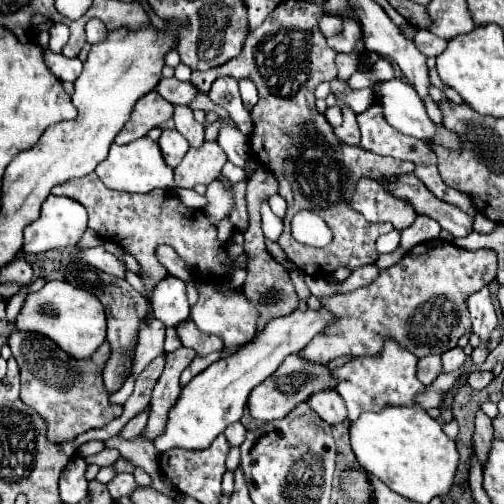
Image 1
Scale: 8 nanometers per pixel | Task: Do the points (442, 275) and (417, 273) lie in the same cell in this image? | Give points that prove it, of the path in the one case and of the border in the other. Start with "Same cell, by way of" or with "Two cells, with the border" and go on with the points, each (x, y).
Same cell, by way of (422, 278)

